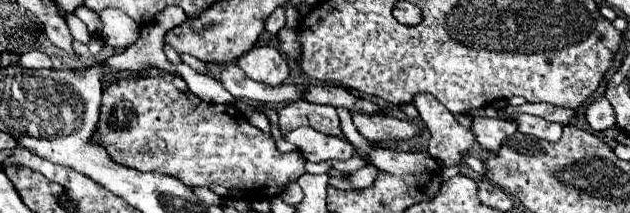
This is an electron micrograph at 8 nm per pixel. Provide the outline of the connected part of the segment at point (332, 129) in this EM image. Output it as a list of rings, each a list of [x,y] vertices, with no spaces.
[[[293,102],[279,110],[281,134],[287,134],[299,126],[309,126],[327,136],[341,136],[341,122],[333,106],[321,106],[311,102]]]

